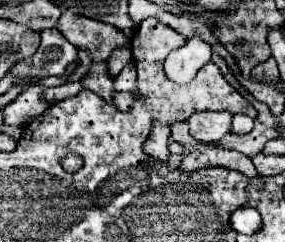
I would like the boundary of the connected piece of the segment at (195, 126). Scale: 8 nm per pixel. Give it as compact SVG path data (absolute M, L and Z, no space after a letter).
M197 112L187 120L189 134L201 142L219 142L221 136L229 134L231 122L229 112Z

